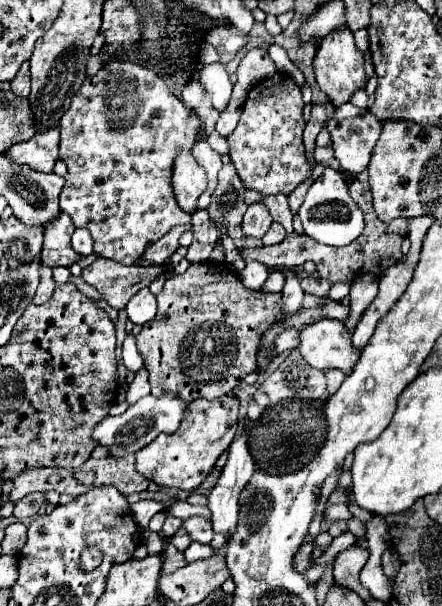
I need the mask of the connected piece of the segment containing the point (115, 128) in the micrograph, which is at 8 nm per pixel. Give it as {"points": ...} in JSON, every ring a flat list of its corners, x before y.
{"points":[[108,61,96,75,86,77,60,121,60,157,68,165,66,183,60,193,60,209,70,215,76,227,90,231,98,257,134,265,150,243,164,237,172,227,190,223,190,215,180,211,172,193,172,167,176,155,192,149,200,137,200,119,154,71,136,63]]}

